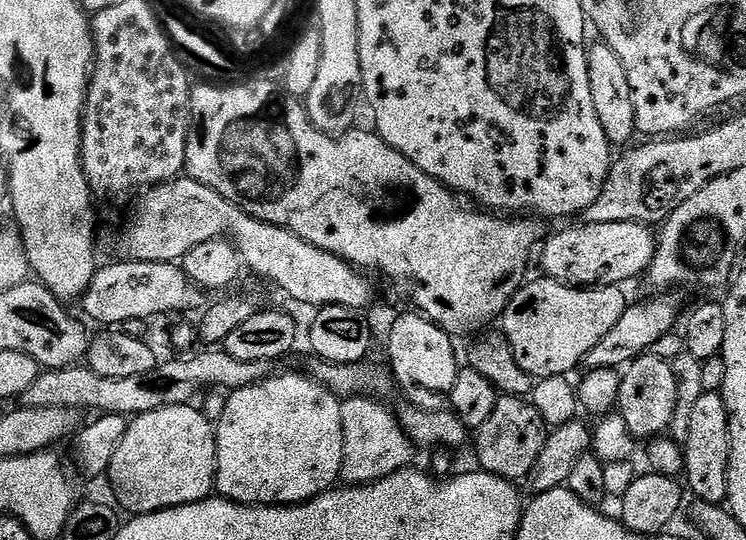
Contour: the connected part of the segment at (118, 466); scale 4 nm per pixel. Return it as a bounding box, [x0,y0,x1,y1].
[106,404,216,516]

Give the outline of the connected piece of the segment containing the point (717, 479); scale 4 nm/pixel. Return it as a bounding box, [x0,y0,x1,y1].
[683,392,730,505]

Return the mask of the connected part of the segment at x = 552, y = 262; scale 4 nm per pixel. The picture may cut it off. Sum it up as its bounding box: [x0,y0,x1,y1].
[539,222,657,286]

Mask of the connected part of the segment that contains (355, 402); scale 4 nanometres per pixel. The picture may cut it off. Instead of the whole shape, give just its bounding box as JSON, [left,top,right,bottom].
[340,396,414,485]

